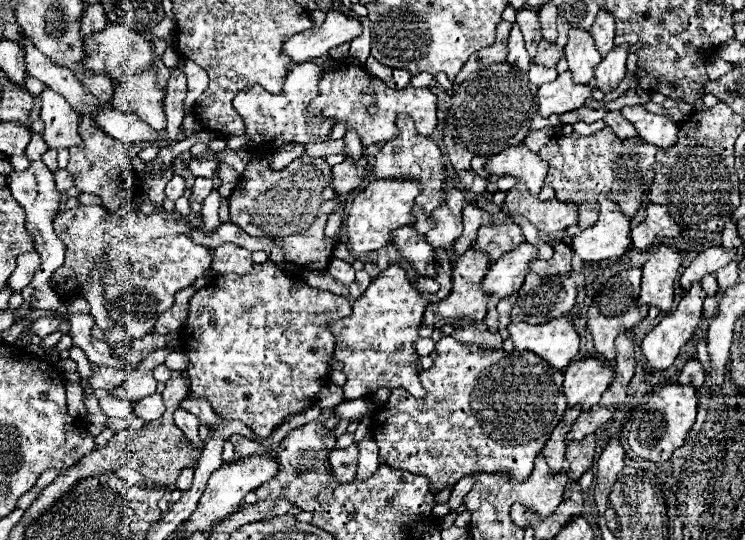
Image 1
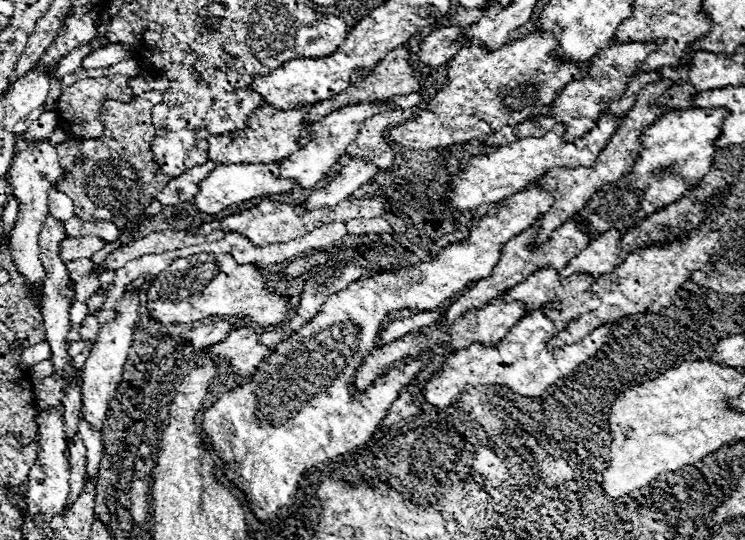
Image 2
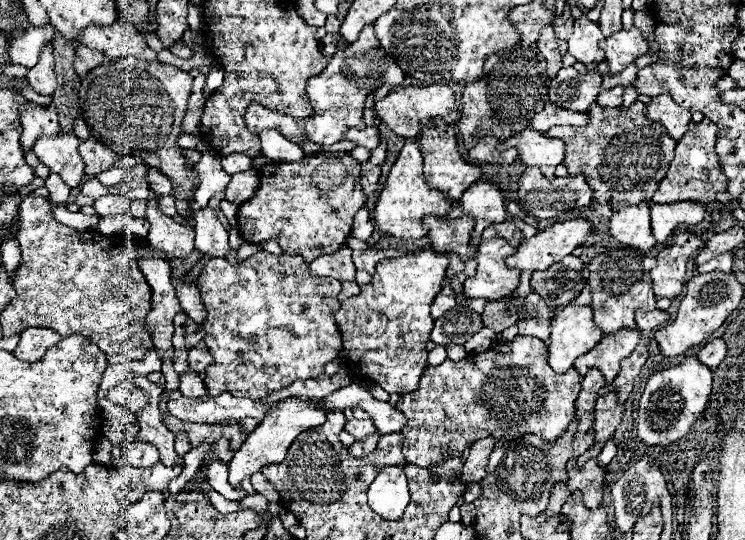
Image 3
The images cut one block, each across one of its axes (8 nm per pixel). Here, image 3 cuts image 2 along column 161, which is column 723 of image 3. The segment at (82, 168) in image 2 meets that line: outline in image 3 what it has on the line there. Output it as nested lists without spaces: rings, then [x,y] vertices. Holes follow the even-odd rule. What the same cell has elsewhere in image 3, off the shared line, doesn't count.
[[[704,118],[698,124],[690,124],[690,130],[676,144],[676,156],[670,162],[670,170],[666,172],[664,180],[660,182],[658,192],[654,194],[652,202],[674,204],[680,200],[692,200],[692,202],[708,206],[708,204],[716,202],[716,194],[726,192],[728,178],[724,176],[724,172],[718,164],[716,134],[718,134],[718,126],[708,118]]]

